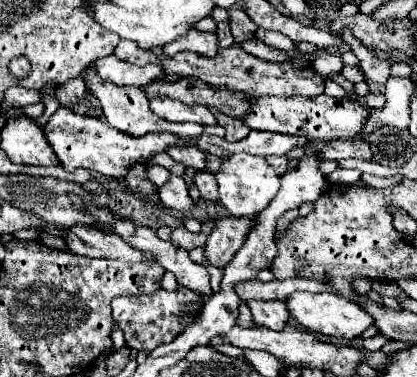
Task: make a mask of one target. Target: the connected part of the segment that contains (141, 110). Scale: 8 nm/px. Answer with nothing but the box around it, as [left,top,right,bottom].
[88,72,204,142]

